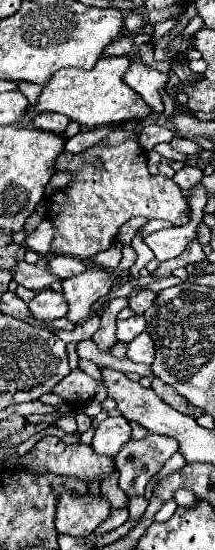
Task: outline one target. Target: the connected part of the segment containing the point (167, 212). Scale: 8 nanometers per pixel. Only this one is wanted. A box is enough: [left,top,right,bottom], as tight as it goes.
[47,139,189,259]

